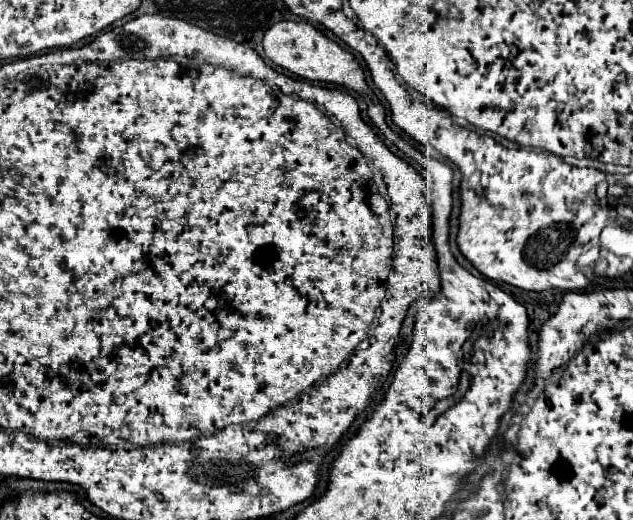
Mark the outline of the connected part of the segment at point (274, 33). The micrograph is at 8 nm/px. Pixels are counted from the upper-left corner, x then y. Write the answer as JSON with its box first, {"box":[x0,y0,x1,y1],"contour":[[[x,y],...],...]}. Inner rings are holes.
{"box":[263,20,373,96],"contour":[[[281,20],[281,22],[275,22],[267,32],[265,32],[265,38],[263,38],[263,48],[265,48],[265,54],[267,58],[301,76],[301,78],[307,78],[307,80],[315,80],[315,82],[331,82],[331,84],[341,84],[349,90],[355,90],[359,92],[361,96],[373,96],[367,82],[365,82],[365,74],[363,74],[363,68],[359,66],[359,62],[355,60],[355,56],[341,48],[337,42],[329,40],[323,32],[319,32],[315,26],[311,26],[309,22],[295,22],[295,20]]]}

